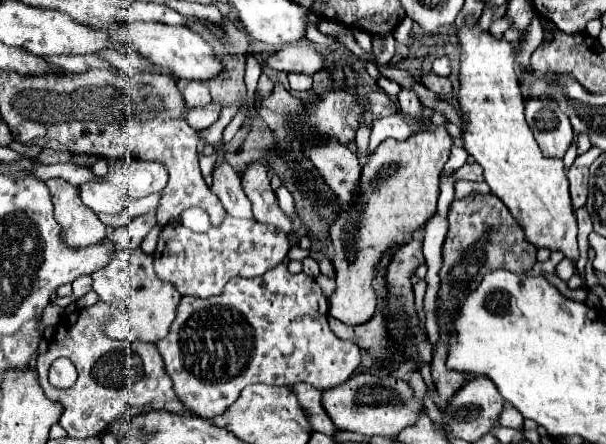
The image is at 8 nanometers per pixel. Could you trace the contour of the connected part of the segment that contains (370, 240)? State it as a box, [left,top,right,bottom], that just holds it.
[329,127,453,325]

